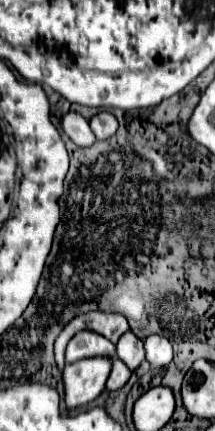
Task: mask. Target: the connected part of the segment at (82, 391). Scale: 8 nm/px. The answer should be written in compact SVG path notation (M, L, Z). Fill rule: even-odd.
M88 358L74 364L66 364L62 374L66 408L74 410L96 400L104 390L110 370L112 360L108 358Z

